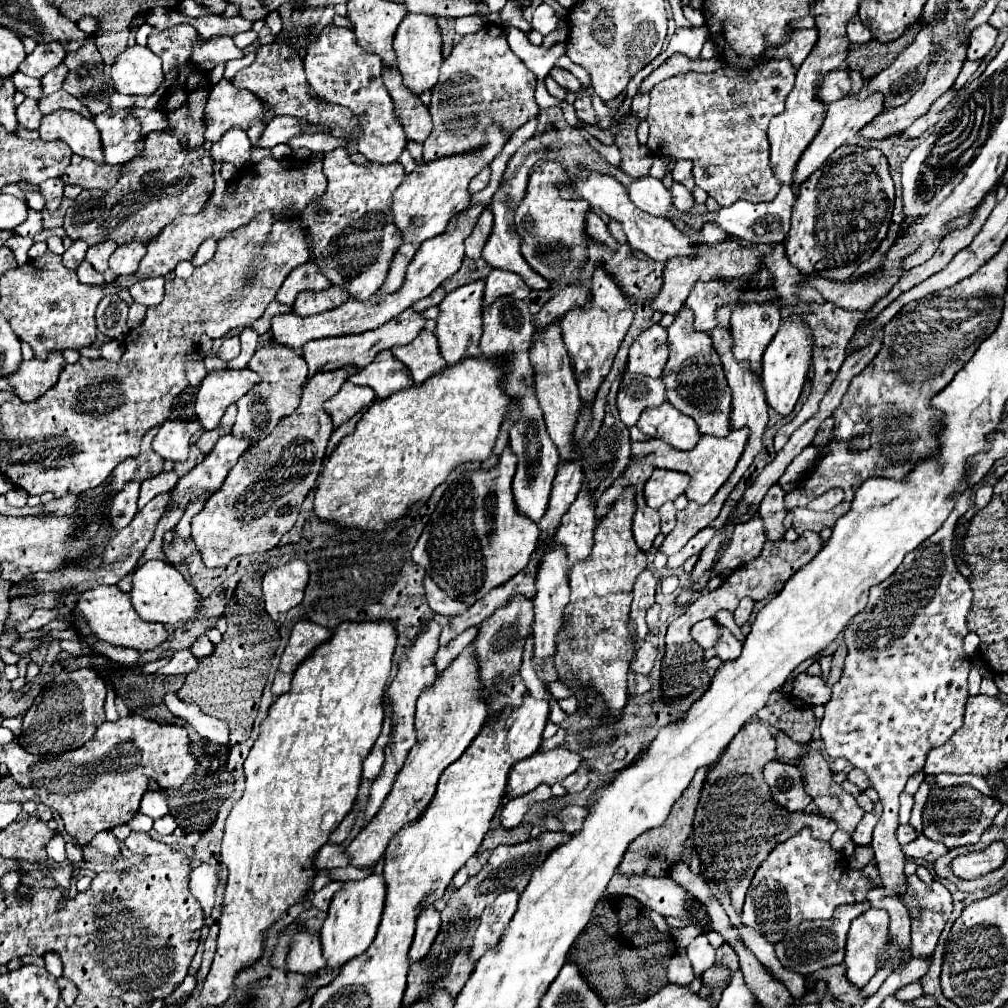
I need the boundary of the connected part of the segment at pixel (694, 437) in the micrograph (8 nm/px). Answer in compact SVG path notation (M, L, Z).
M667 401L661 407L643 411L641 419L637 421L637 427L647 437L663 439L665 443L669 443L681 451L693 449L697 445L697 441L701 439L697 423L689 415L679 413Z

